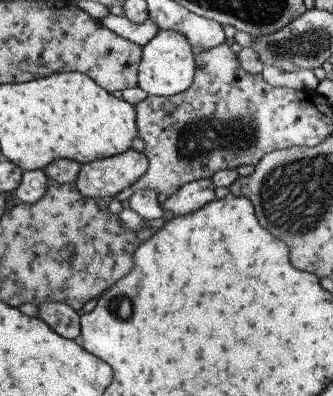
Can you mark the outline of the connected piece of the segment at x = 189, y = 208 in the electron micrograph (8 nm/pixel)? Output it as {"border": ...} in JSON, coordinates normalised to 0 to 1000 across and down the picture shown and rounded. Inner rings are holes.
{"border":[[[625,449],[556,462],[529,480],[529,487],[489,508],[483,525],[505,545],[577,538],[646,503],[643,477],[640,462]]]}

